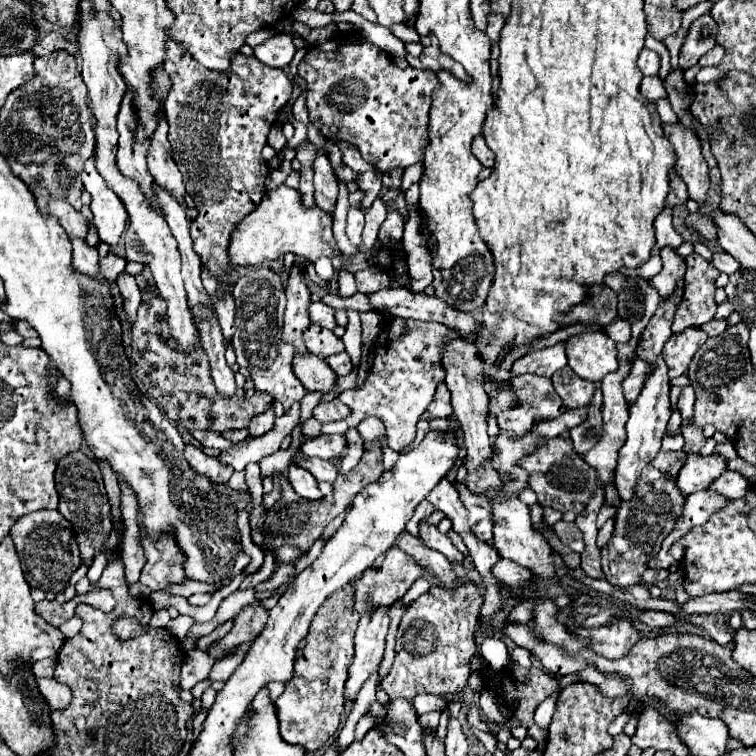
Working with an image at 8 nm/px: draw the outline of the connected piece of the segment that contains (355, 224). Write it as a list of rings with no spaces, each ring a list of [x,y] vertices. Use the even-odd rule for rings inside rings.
[[[351,208],[347,214],[347,238],[351,240],[351,244],[359,246],[361,232],[363,232],[363,210]]]

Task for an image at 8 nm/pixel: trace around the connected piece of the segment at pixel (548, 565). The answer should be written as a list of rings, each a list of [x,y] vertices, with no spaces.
[[[497,498],[493,500],[493,516],[495,516],[495,528],[493,528],[493,546],[497,548],[501,558],[515,560],[521,566],[527,566],[531,572],[545,580],[555,582],[555,562],[553,562],[553,548],[547,542],[543,534],[539,534],[533,528],[531,512],[519,498]]]

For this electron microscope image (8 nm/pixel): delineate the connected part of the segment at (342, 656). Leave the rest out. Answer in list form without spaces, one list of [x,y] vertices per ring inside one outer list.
[[[353,582],[343,590],[331,594],[315,614],[303,658],[295,660],[295,674],[285,684],[285,692],[275,700],[279,731],[284,740],[301,744],[306,752],[325,746],[329,736],[337,732],[343,712],[343,690],[347,682],[347,668],[353,662],[353,636],[359,614],[353,610]]]

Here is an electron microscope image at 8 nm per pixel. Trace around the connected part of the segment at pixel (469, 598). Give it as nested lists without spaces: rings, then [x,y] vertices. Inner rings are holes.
[[[463,582],[457,590],[449,590],[443,586],[431,586],[431,590],[419,596],[407,608],[405,616],[401,618],[399,632],[397,632],[397,656],[389,676],[381,682],[383,690],[389,694],[391,700],[405,698],[413,702],[419,694],[439,694],[439,696],[461,696],[467,686],[467,678],[471,674],[471,658],[475,654],[475,626],[479,608],[483,604],[481,592],[471,582]]]

